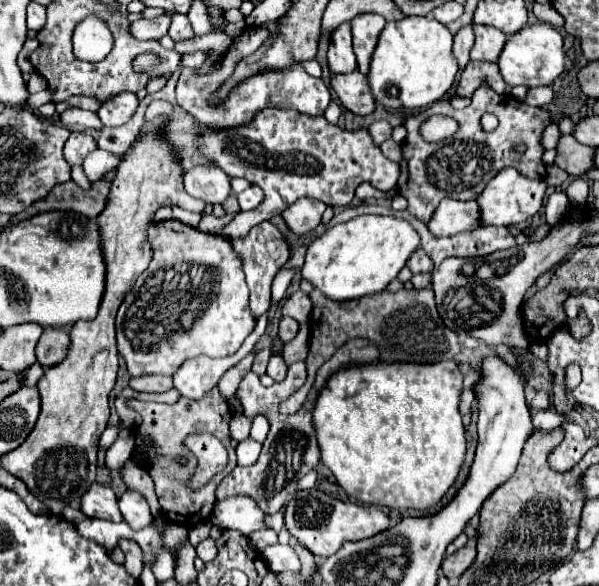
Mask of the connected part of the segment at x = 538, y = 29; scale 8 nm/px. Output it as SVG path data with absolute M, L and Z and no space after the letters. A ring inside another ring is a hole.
M535 23L529 27L523 27L521 33L513 33L507 37L507 43L503 47L503 53L499 55L499 71L507 85L527 85L527 87L539 87L539 85L551 85L565 69L565 53L563 53L563 37L559 31L547 23Z

